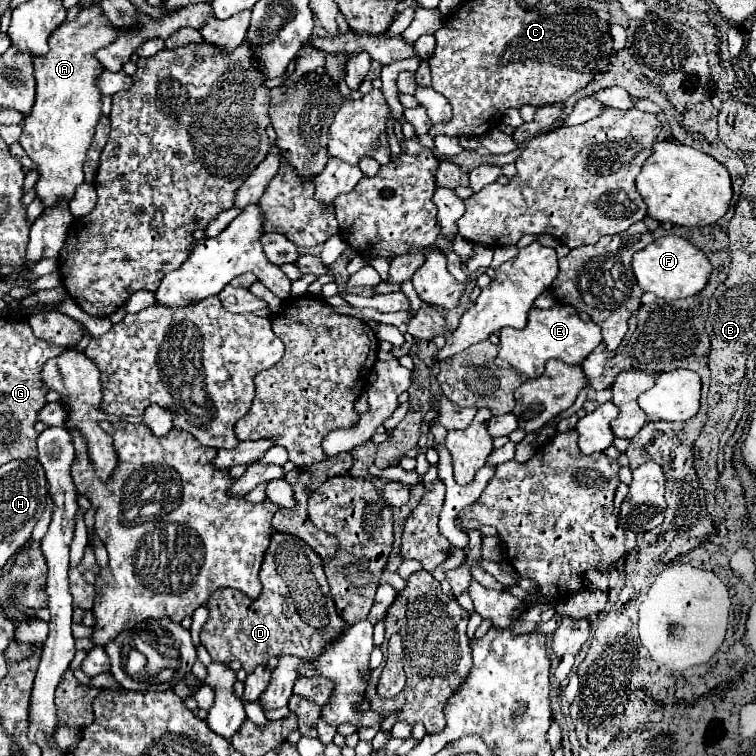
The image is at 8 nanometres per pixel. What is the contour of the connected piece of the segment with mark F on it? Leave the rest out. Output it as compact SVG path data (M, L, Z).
M662 236L648 244L646 248L638 250L632 258L632 270L638 280L638 286L644 292L654 292L658 298L664 300L676 300L676 298L688 298L698 294L712 272L712 264L706 260L704 252L696 248L692 242L680 236Z

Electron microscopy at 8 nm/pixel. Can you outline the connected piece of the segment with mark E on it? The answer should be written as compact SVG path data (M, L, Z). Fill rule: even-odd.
M556 304L548 310L532 308L528 314L528 324L522 330L502 328L500 330L500 358L506 360L512 368L516 368L526 378L538 378L544 372L544 364L550 358L562 360L566 364L580 364L600 342L602 334L594 322L582 322L574 306Z

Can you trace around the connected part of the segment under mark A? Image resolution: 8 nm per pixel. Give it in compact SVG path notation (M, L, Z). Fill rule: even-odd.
M91 6L91 8L89 9L92 9L93 7L98 8L98 10L96 10L96 16L86 16L86 10L82 10L82 12L80 12L80 14L76 16L76 20L72 20L72 22L64 22L62 26L58 26L58 28L56 28L56 30L52 32L52 36L50 36L50 52L48 52L46 56L42 56L42 58L34 58L34 78L36 78L36 102L34 102L34 106L32 106L32 112L30 112L30 114L28 114L26 118L24 118L24 122L22 122L22 136L20 136L20 140L18 140L18 142L22 144L22 148L26 150L26 154L30 156L30 160L32 160L32 162L36 164L36 172L40 174L40 178L38 178L38 182L36 182L36 186L34 186L34 192L36 192L36 198L38 198L38 200L42 200L42 204L44 204L44 208L54 208L54 206L58 206L60 202L70 202L70 200L74 198L74 194L76 194L76 188L78 188L78 186L80 186L80 184L84 182L84 172L82 172L82 164L84 164L84 158L86 158L86 150L88 150L88 146L90 146L90 140L92 140L92 136L94 136L94 128L96 128L96 124L98 124L98 118L102 116L102 114L100 114L100 108L102 108L102 102L100 102L100 96L102 96L102 94L98 92L98 86L96 86L96 78L100 76L100 72L102 72L104 68L102 68L102 64L100 64L100 62L96 60L96 56L94 56L94 52L96 52L98 48L102 48L102 46L106 46L106 44L110 44L110 42L114 42L114 38L116 38L116 31L112 27L107 16L104 14L102 8L99 6Z

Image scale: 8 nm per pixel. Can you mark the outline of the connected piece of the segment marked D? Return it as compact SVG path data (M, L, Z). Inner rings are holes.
M274 534L270 540L270 546L266 550L262 568L260 568L260 582L262 582L262 594L256 600L250 600L244 592L232 590L232 588L220 588L216 590L210 600L206 602L210 608L208 622L204 624L200 632L200 642L210 652L212 660L220 662L232 662L240 660L242 668L250 674L258 664L266 664L270 656L298 656L298 658L316 658L322 648L338 636L346 624L340 620L334 600L328 590L328 582L322 568L322 558L300 538L286 536L286 534ZM304 606L304 618L298 612L298 608Z

